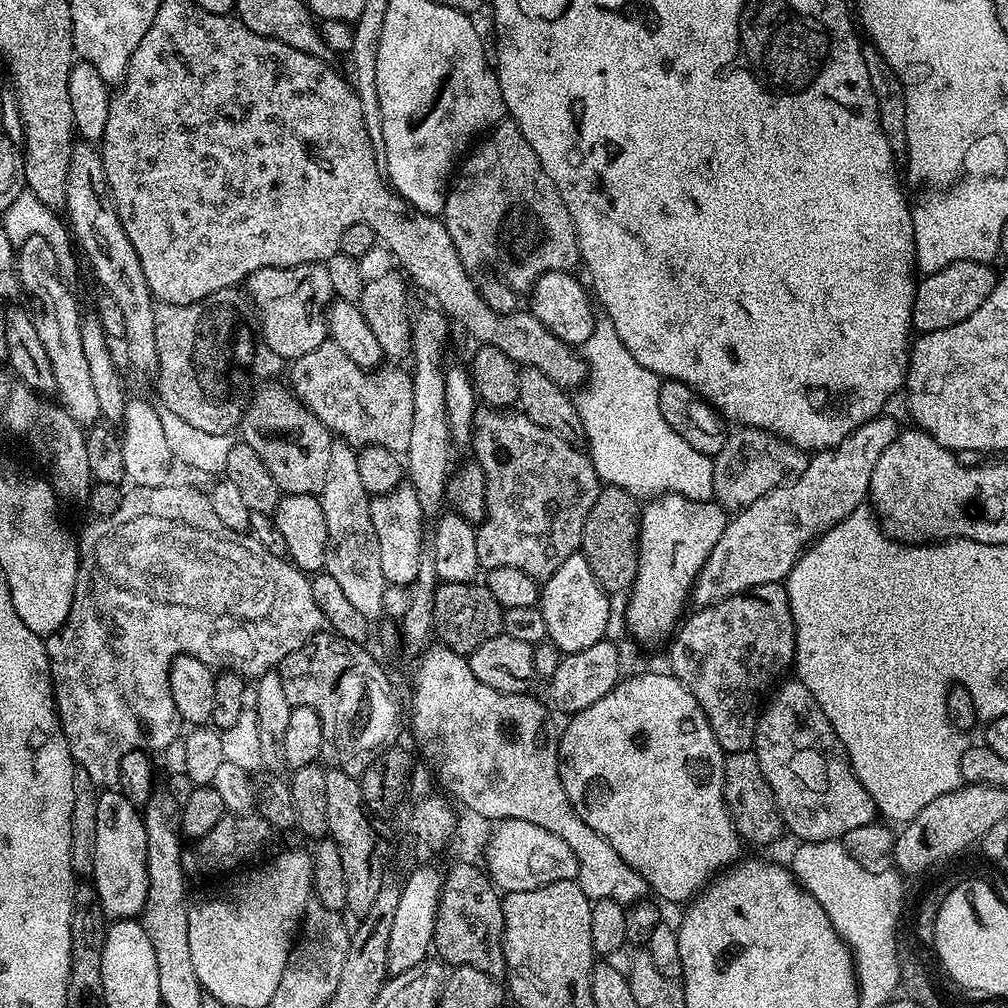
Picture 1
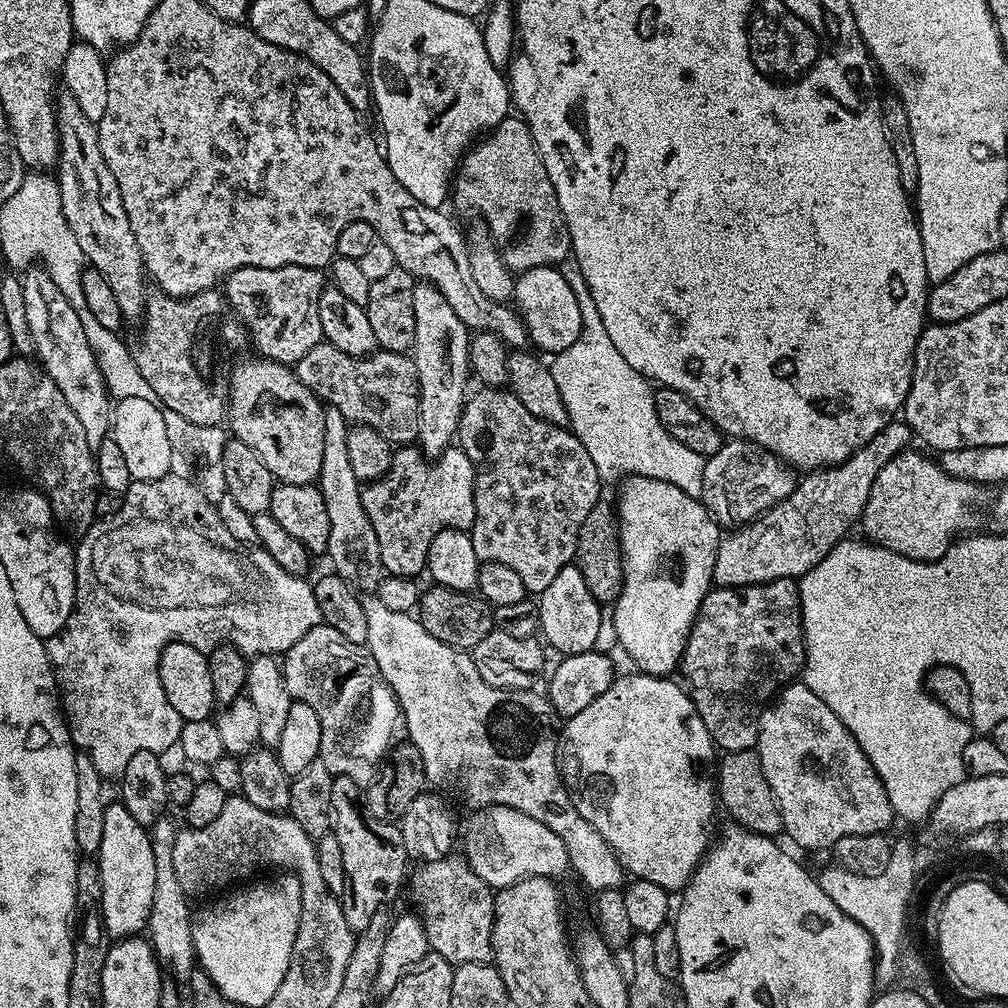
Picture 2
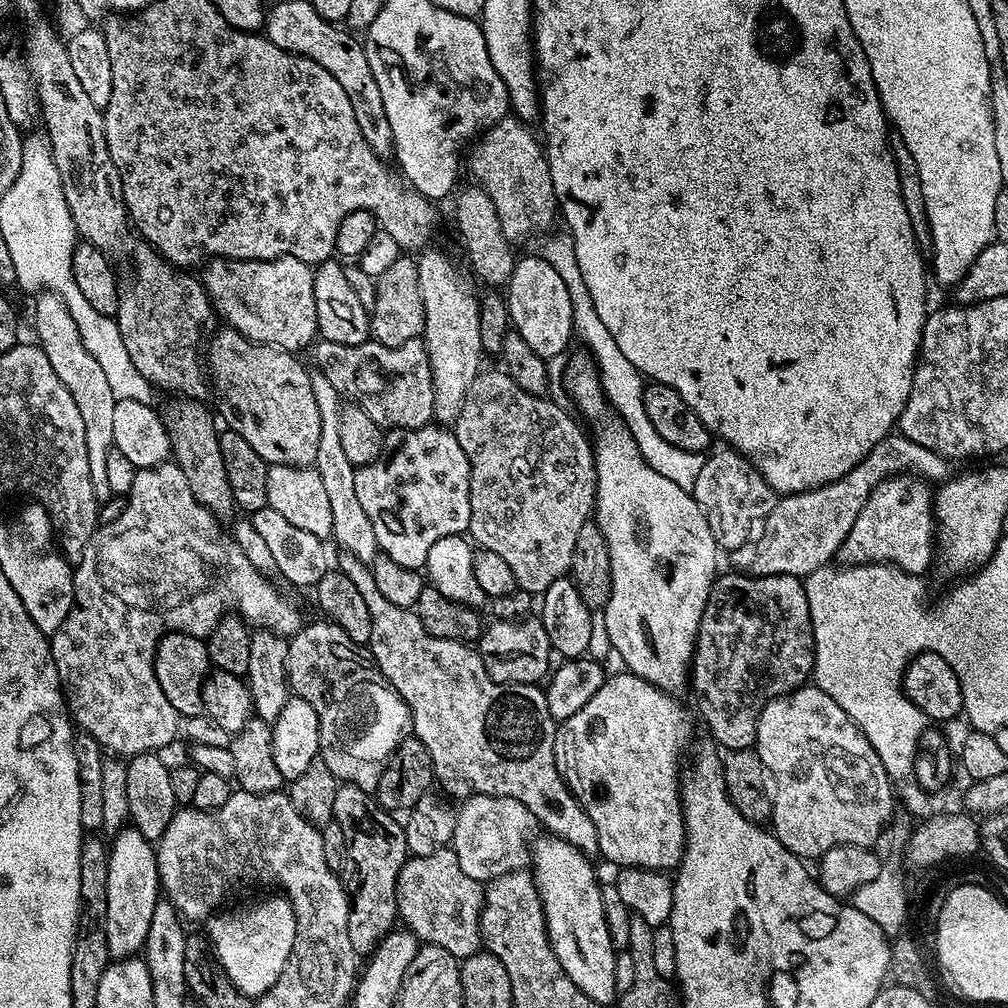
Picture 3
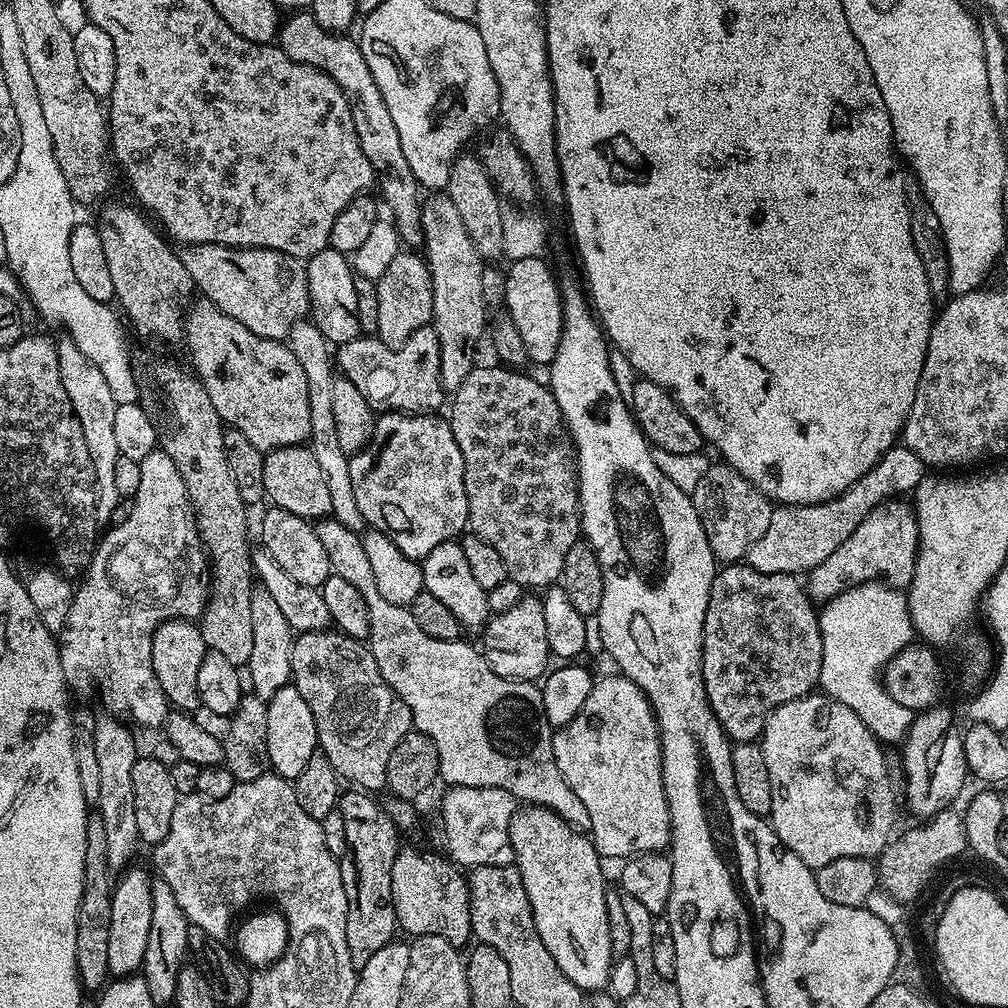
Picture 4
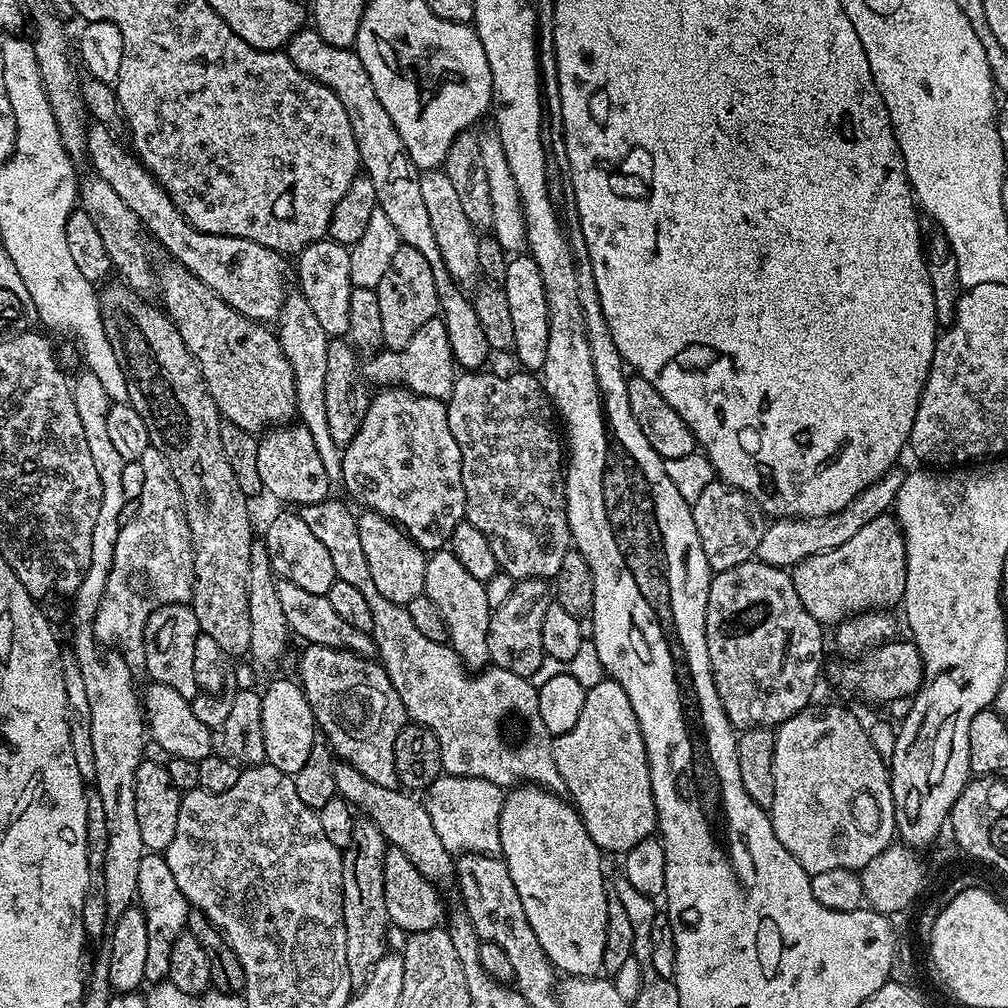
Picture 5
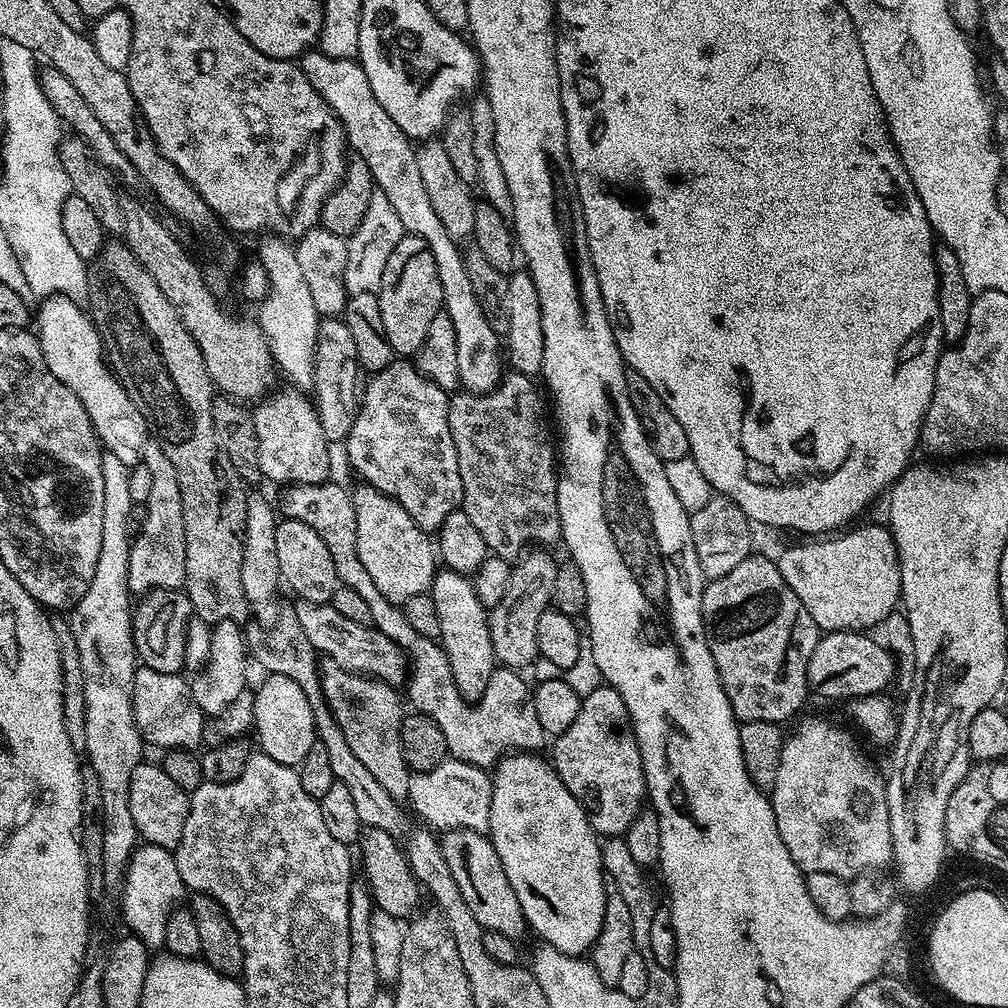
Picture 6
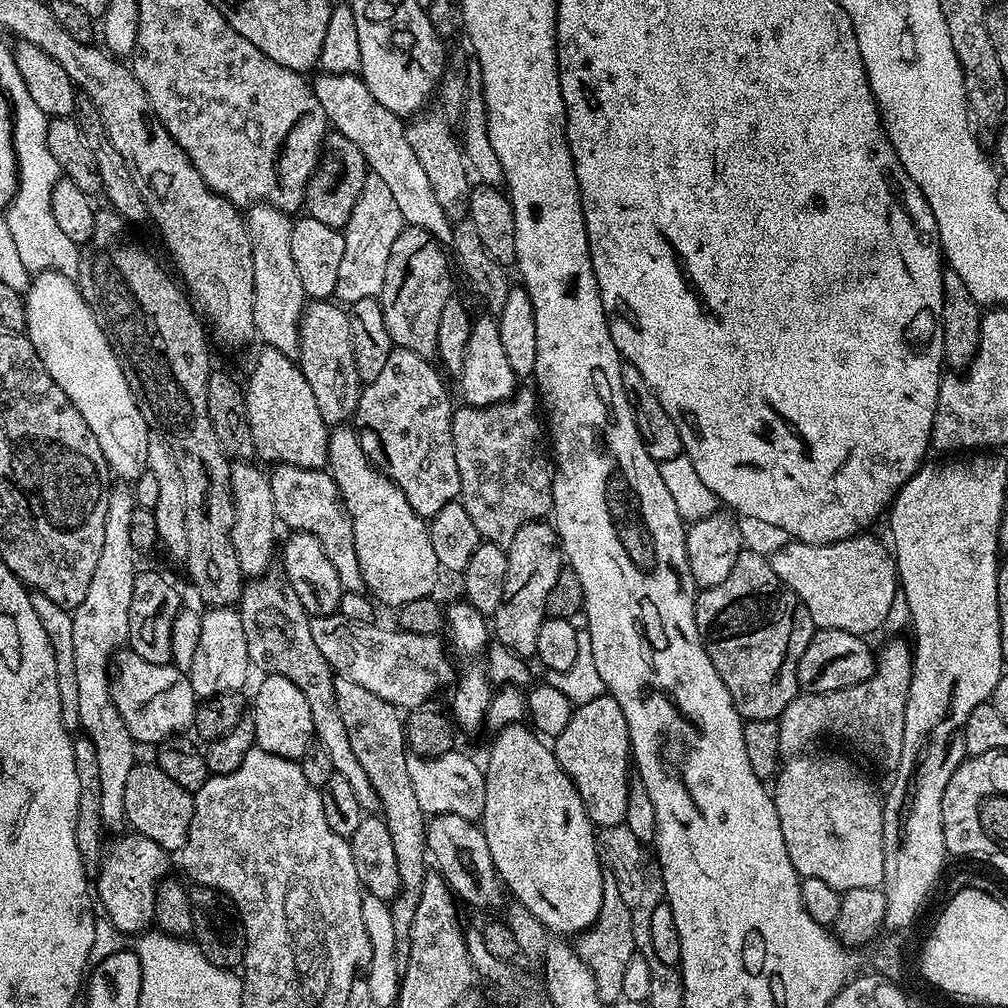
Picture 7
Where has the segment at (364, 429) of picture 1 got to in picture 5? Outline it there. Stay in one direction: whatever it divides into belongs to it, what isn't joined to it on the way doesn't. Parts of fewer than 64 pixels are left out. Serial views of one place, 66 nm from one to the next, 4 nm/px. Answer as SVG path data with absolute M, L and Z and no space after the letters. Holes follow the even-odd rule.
M436 315L425 322L410 342L399 350L376 350L372 356L363 361L362 376L369 385L396 386L403 385L419 396L430 396L435 400L448 401L452 387L458 375L458 365L454 354L450 350L450 334L446 334L444 317Z

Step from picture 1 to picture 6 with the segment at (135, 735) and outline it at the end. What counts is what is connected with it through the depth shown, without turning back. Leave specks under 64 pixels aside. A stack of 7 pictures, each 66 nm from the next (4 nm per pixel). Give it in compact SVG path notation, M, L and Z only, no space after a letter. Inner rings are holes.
M154 442L144 445L142 462L146 470L150 470L150 498L147 504L143 505L144 525L140 533L135 533L132 540L132 549L128 555L128 591L132 594L143 594L152 591L153 588L184 588L186 578L186 530L182 526L182 494L178 486L178 474L174 474L174 465L170 458Z

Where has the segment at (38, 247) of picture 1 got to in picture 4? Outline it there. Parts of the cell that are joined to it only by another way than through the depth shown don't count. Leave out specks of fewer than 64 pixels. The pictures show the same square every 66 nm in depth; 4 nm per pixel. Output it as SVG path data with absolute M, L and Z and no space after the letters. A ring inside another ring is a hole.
M57 339L56 354L62 386L66 386L66 394L82 426L82 438L86 438L86 450L90 450L92 477L96 487L96 523L104 526L113 519L111 516L115 514L116 507L122 504L122 497L118 494L114 482L114 465L121 455L118 441L114 439L114 414L118 405L114 402L114 393L110 391L110 386L105 376L98 370L98 366L94 366L94 362L90 362L90 358L86 358L86 354L82 354L82 350L78 350L78 346L74 346L72 340Z

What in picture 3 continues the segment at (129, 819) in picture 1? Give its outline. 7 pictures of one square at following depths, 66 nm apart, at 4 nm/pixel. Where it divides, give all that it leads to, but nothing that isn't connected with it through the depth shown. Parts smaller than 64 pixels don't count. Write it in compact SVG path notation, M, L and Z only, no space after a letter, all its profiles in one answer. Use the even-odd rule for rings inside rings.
M134 827L121 828L110 840L106 910L102 921L108 954L112 960L127 960L143 949L146 934L150 934L150 918L154 918L154 906L161 898L162 889L153 841L145 838Z

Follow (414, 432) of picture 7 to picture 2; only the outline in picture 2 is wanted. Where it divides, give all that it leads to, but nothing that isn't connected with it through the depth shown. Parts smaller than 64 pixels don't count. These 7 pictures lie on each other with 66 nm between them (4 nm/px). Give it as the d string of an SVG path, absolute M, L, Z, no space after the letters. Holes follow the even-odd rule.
M400 446L393 451L392 465L381 480L367 481L360 489L362 506L374 534L378 534L380 547L380 566L387 575L405 578L419 577L428 562L430 542L447 528L471 529L476 511L474 510L474 482L476 470L470 458L459 446L450 446L435 462L429 462L416 446Z

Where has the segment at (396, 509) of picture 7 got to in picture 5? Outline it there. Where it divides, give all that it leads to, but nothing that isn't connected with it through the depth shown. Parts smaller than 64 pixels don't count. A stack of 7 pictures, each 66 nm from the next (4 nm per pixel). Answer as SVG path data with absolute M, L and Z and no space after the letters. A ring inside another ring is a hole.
M361 511L356 525L358 538L362 538L366 562L370 565L370 575L374 577L374 586L378 586L382 598L390 598L390 602L407 606L410 598L424 595L428 565L428 556L424 549L417 546L399 524L378 512Z

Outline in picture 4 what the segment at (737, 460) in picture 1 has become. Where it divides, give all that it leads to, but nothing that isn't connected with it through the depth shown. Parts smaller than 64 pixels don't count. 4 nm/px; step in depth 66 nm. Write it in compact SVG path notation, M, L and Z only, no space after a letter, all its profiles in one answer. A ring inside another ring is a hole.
M723 462L709 463L706 474L690 493L700 521L710 542L712 555L720 562L740 562L745 559L754 542L766 534L774 507L773 501L761 494L738 470Z

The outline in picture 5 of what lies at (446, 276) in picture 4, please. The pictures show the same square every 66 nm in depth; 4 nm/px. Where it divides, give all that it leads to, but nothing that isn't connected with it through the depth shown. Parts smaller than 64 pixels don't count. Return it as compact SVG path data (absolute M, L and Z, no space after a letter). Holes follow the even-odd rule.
M428 170L421 175L420 185L422 186L422 199L430 217L430 226L434 229L436 238L436 251L439 252L446 270L451 274L452 279L461 286L468 286L475 276L481 275L478 252L481 237L478 228L472 224L470 218L462 210L457 191L453 183L443 170Z

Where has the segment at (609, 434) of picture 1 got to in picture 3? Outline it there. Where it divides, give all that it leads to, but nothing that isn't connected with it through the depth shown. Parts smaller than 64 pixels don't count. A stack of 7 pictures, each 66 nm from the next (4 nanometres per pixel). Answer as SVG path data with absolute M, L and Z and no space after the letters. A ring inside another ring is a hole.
M551 236L547 237L548 244L544 238L533 239L530 244L531 251L546 262L550 262L550 266L554 266L555 272L561 276L562 282L566 282L566 290L570 290L570 306L574 306L574 336L592 351L590 359L596 365L596 371L600 373L604 397L611 404L613 413L630 430L644 461L658 474L662 474L662 478L670 478L670 482L674 482L679 488L690 490L694 482L698 482L698 474L702 470L705 457L698 452L687 452L678 450L678 446L670 446L670 442L663 440L658 430L654 430L644 405L645 377L641 376L636 367L627 360L626 354L618 350L618 342L614 342L610 330L606 330L602 318L598 318L598 310L594 310L594 298L590 298L590 290L582 278L582 269L578 267L578 254L574 242L568 238L564 240L564 244L560 244L558 237Z

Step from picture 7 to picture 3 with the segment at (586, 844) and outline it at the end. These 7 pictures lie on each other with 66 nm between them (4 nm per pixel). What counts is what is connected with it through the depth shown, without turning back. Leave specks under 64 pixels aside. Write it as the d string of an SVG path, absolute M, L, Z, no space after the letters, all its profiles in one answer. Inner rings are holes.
M551 834L537 835L530 844L530 871L542 902L550 946L562 962L562 970L597 1006L615 1005L614 962L618 949L610 942L602 880L592 869L593 861L574 846Z

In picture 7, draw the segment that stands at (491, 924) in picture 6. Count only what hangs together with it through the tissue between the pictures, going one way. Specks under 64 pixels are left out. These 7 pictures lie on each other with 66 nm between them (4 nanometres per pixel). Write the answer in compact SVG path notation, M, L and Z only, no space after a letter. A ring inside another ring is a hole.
M438 814L427 821L426 842L427 855L436 859L435 867L463 903L465 900L472 908L496 908L503 902L506 892L494 866L494 858L490 858L486 834L479 823L458 814Z

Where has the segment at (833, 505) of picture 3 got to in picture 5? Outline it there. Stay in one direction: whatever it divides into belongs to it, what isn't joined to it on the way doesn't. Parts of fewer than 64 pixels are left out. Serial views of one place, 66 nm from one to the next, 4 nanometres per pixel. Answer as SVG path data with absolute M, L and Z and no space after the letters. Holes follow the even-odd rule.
M903 471L888 472L882 478L878 478L878 482L866 486L866 490L862 490L862 494L858 494L854 498L854 502L850 502L842 511L829 516L773 519L765 527L756 556L770 566L788 570L814 554L822 554L834 550L834 546L842 546L842 542L854 538L854 534L858 534L858 530L862 530L862 526L874 522L874 518L885 515L895 505L896 495L904 478Z

